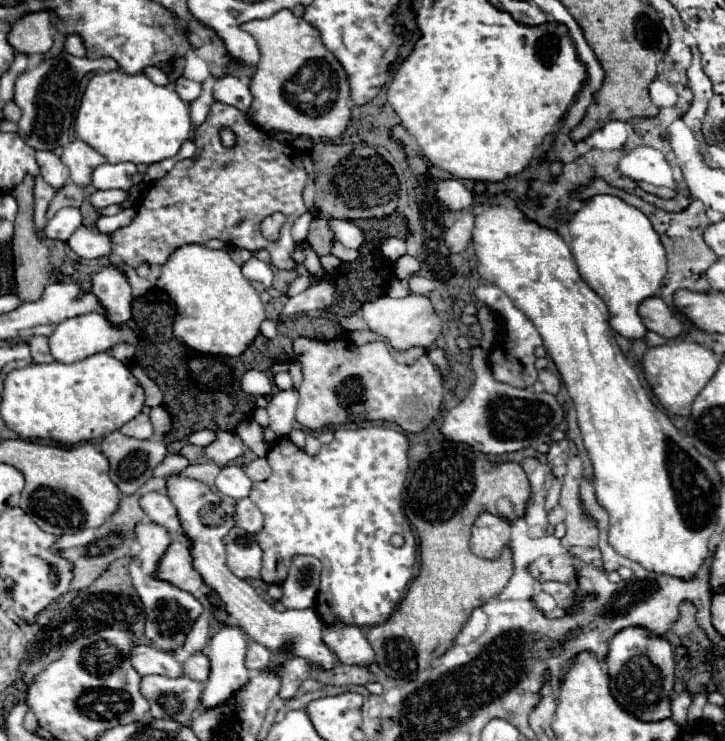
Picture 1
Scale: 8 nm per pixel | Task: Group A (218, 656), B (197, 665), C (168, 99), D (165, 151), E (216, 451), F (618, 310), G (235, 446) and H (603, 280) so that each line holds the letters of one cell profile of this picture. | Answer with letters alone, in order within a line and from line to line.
A
B
C D
E G
F H

